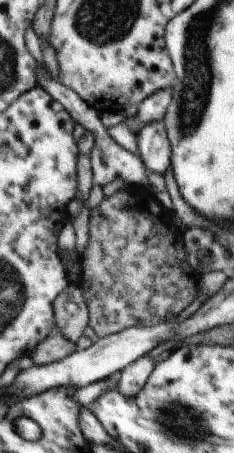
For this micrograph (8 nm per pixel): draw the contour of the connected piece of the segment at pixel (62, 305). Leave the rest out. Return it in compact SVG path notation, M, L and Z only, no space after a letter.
M70 283L53 301L56 329L75 344L89 326L89 307L78 285Z

